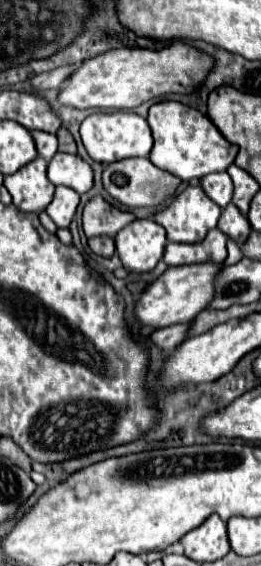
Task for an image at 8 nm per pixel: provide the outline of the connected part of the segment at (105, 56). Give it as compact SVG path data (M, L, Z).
M173 41L169 47L163 47L159 51L139 47L111 49L85 59L83 65L79 65L71 73L71 77L59 91L59 103L71 105L75 109L135 109L151 97L165 93L191 93L203 83L211 67L213 59L207 53L183 41Z

